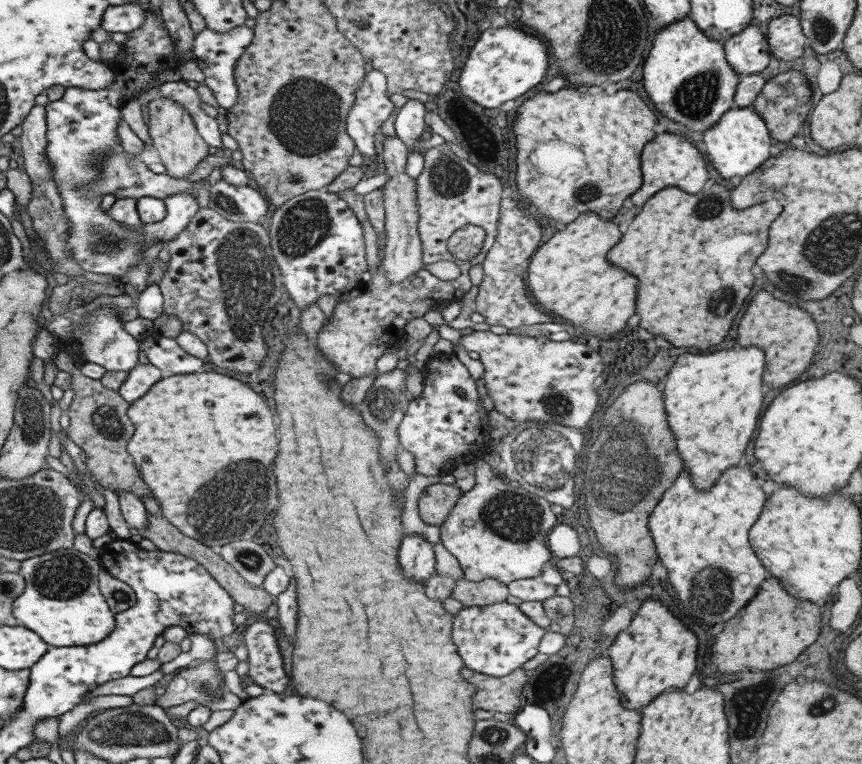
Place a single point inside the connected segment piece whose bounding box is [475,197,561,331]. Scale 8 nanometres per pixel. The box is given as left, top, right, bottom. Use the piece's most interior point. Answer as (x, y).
(502, 299)

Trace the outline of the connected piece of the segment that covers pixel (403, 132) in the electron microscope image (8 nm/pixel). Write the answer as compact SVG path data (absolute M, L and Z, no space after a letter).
M415 98L408 99L394 119L396 137L403 142L406 152L414 152L413 144L417 142L419 135L425 130L423 115L425 104Z

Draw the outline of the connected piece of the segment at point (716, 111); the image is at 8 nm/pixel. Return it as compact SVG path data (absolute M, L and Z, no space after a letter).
M684 16L657 30L642 64L642 80L643 90L655 110L691 132L703 132L733 106L739 74L725 62L723 42L707 39L693 21Z

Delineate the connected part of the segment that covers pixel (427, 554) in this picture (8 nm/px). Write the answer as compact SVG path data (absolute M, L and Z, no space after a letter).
M416 535L401 540L397 562L399 568L403 570L403 576L411 580L427 580L435 572L435 558L431 543Z

